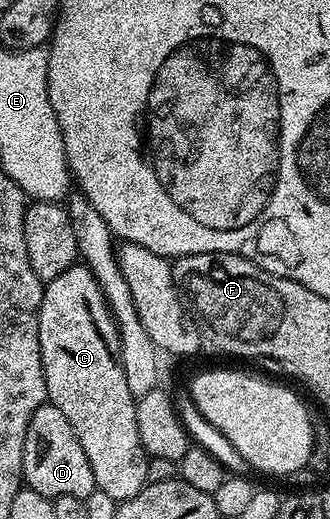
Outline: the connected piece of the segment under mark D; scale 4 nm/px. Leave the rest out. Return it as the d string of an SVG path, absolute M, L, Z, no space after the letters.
M47 404L32 412L32 420L28 420L28 432L24 432L22 480L29 489L51 500L60 496L86 499L95 490L88 456L84 456L84 448L80 448L80 440L60 408Z

